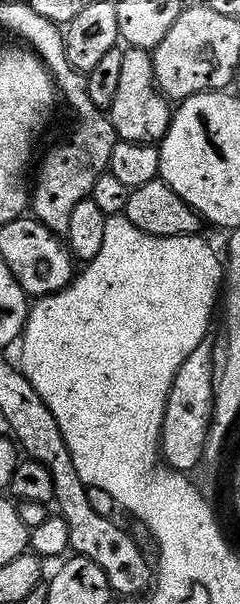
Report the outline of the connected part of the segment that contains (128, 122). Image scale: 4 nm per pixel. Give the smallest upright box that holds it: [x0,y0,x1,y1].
[107,46,172,144]

